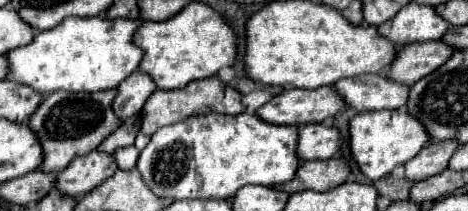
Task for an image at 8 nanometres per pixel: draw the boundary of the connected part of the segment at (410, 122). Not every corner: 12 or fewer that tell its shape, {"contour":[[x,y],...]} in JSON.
{"contour":[[405,109],[351,119],[351,151],[371,181],[429,145]]}

